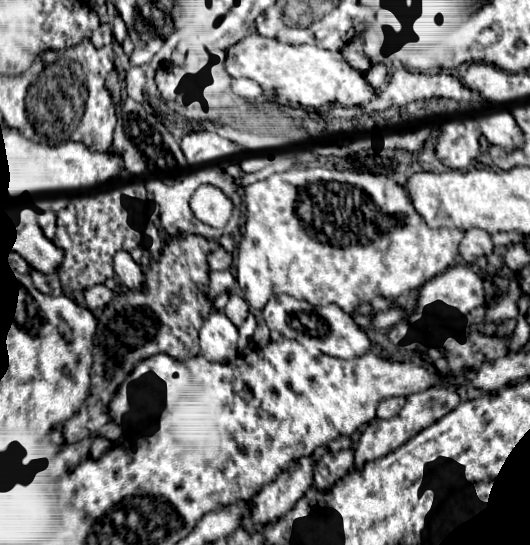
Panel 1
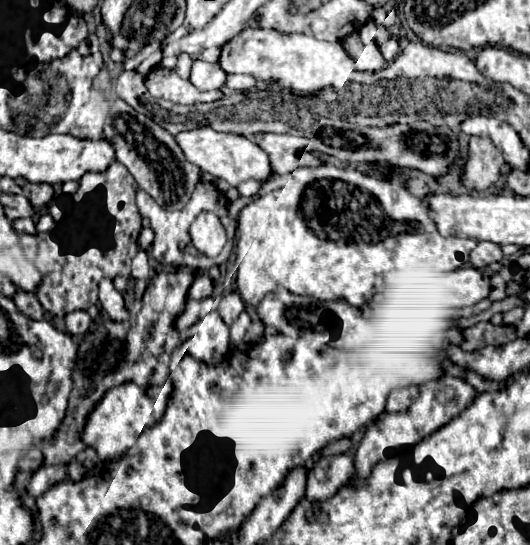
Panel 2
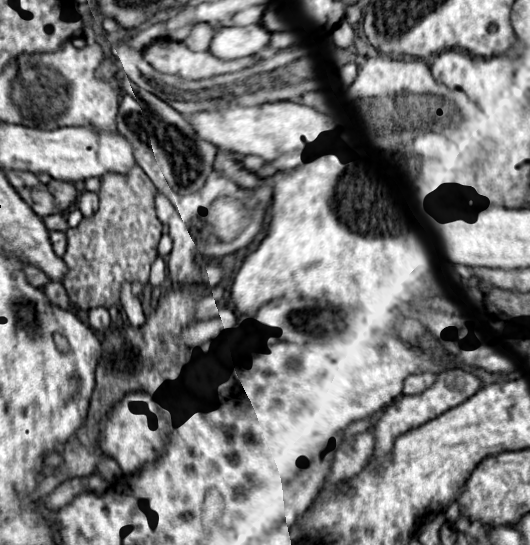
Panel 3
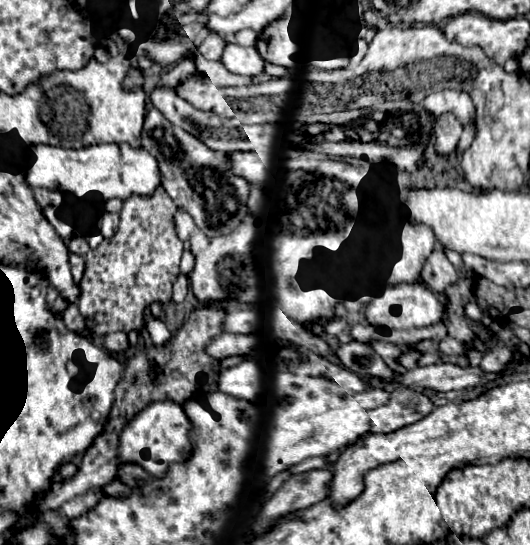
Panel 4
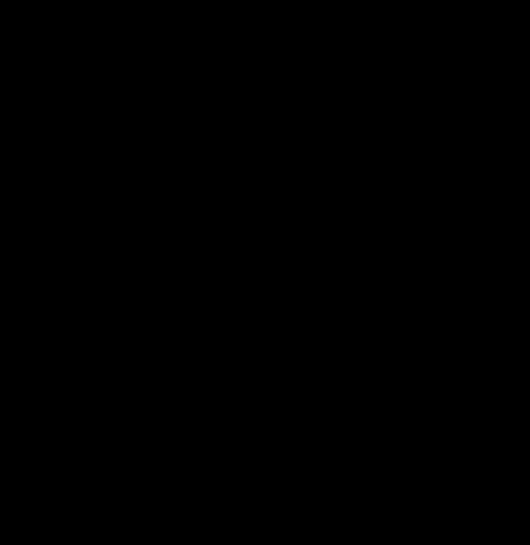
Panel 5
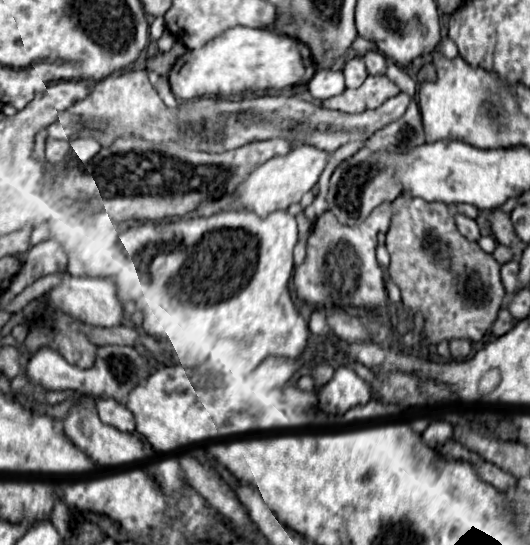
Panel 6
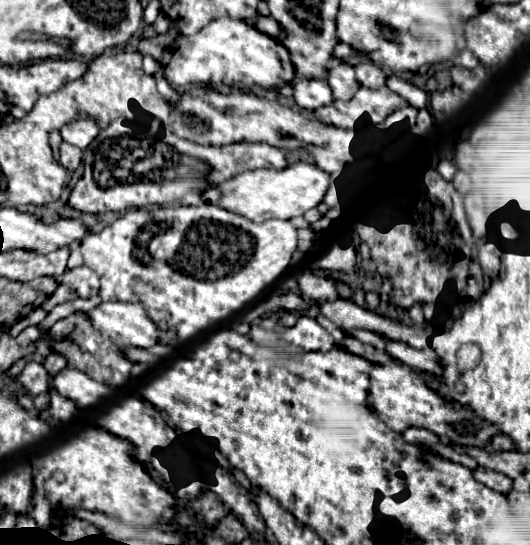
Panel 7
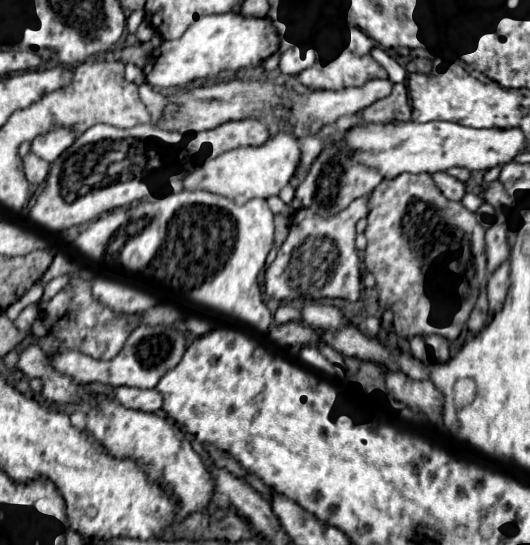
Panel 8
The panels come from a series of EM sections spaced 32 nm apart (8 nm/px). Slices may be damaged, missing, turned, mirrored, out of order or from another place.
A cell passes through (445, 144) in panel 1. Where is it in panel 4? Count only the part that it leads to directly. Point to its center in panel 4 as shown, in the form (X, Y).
(448, 135)

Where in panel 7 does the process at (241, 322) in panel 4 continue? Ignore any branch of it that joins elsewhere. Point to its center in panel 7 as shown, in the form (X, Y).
(313, 288)

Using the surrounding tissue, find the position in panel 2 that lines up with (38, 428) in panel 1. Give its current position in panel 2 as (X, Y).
(20, 447)

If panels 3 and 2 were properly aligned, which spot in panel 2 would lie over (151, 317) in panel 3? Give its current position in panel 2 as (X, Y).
(136, 311)

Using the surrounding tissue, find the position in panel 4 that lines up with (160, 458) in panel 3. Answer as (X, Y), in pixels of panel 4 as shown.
(192, 458)

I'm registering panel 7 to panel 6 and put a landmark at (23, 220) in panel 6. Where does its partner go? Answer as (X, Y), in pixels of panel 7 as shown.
(61, 243)

